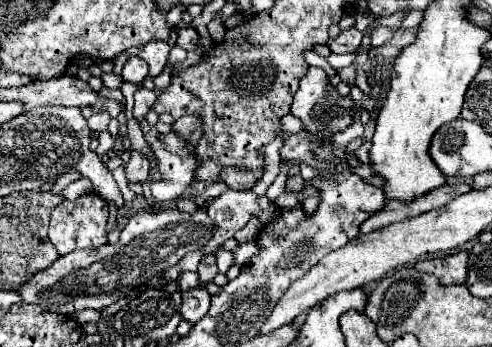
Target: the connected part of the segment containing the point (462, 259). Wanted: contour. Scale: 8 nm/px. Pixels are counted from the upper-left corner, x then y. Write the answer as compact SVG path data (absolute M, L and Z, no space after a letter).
M454 252L442 258L428 258L418 262L414 268L440 278L442 284L464 284L468 268L468 252Z

